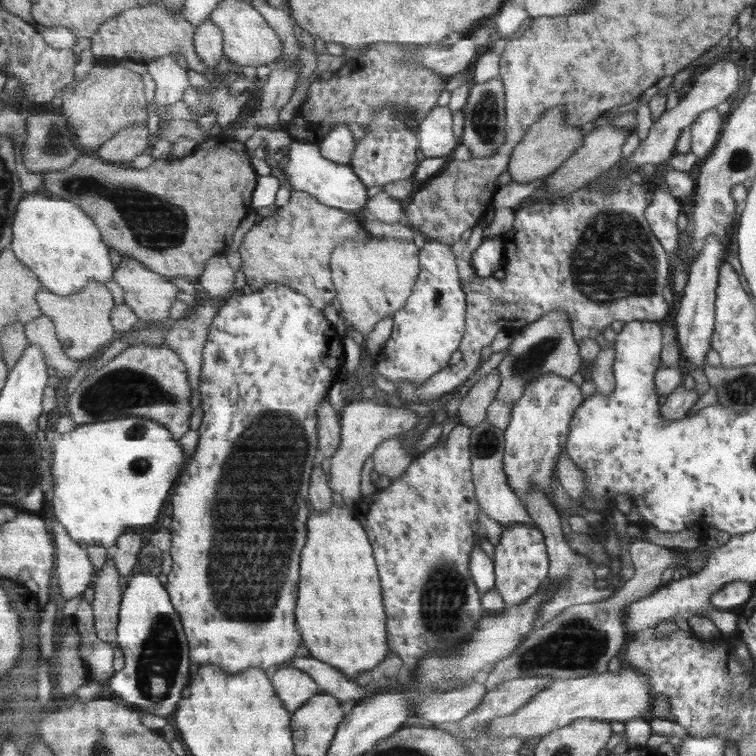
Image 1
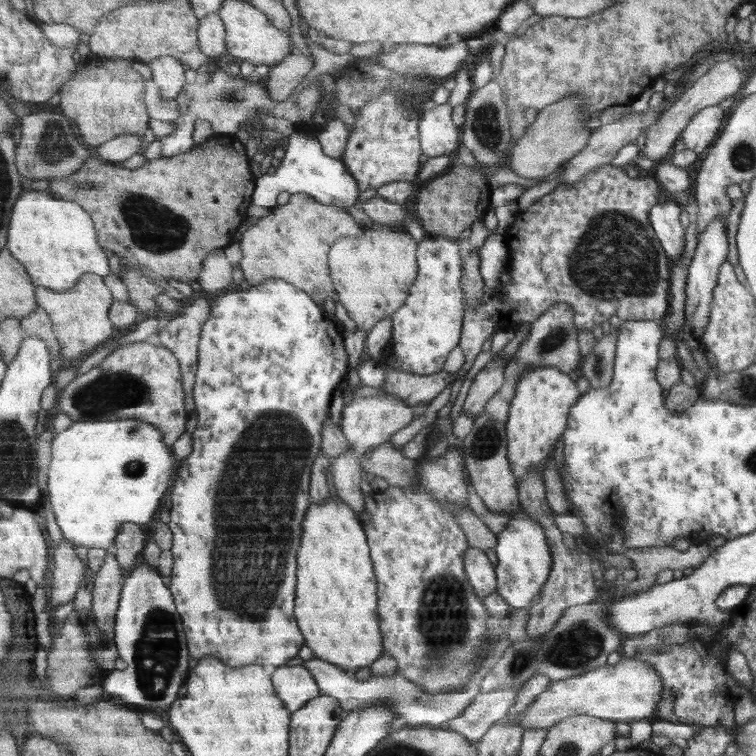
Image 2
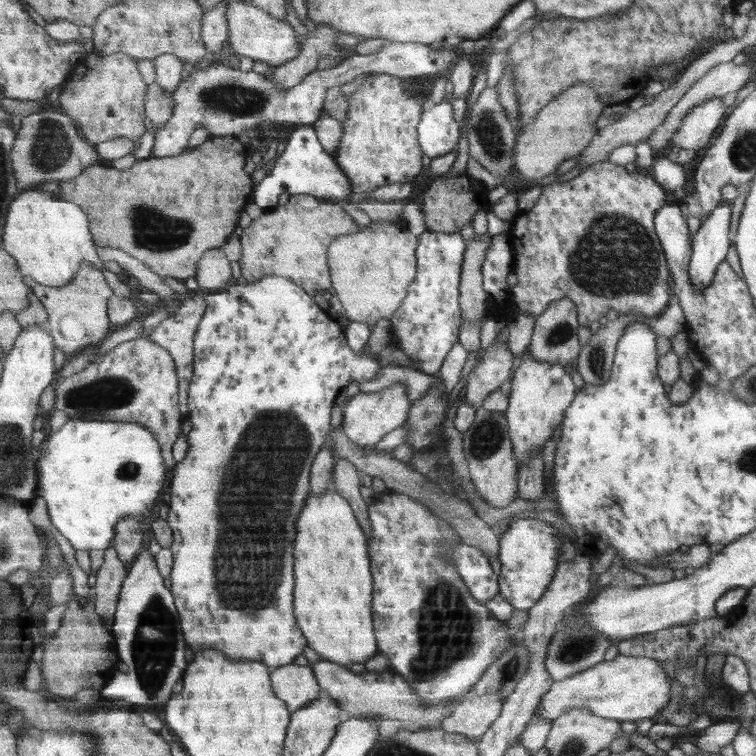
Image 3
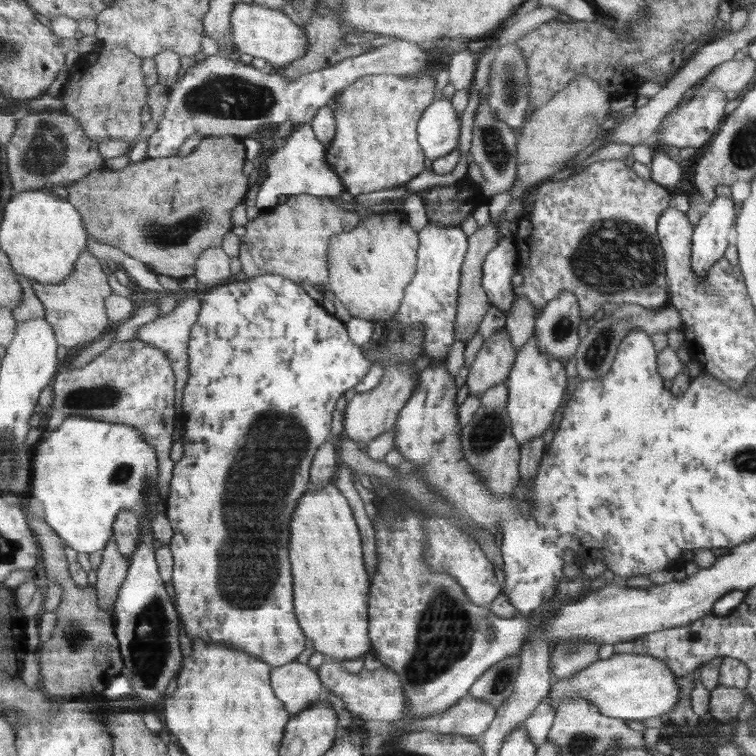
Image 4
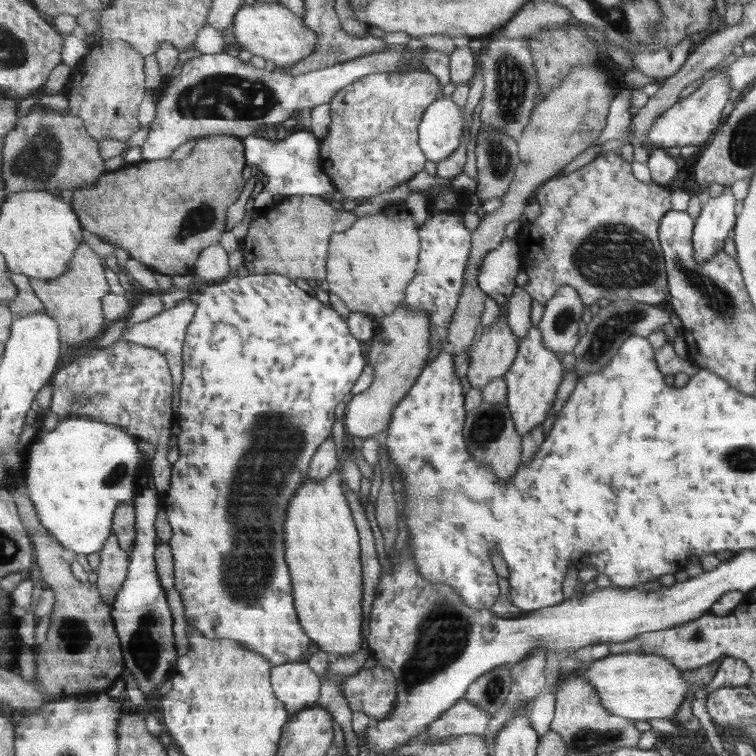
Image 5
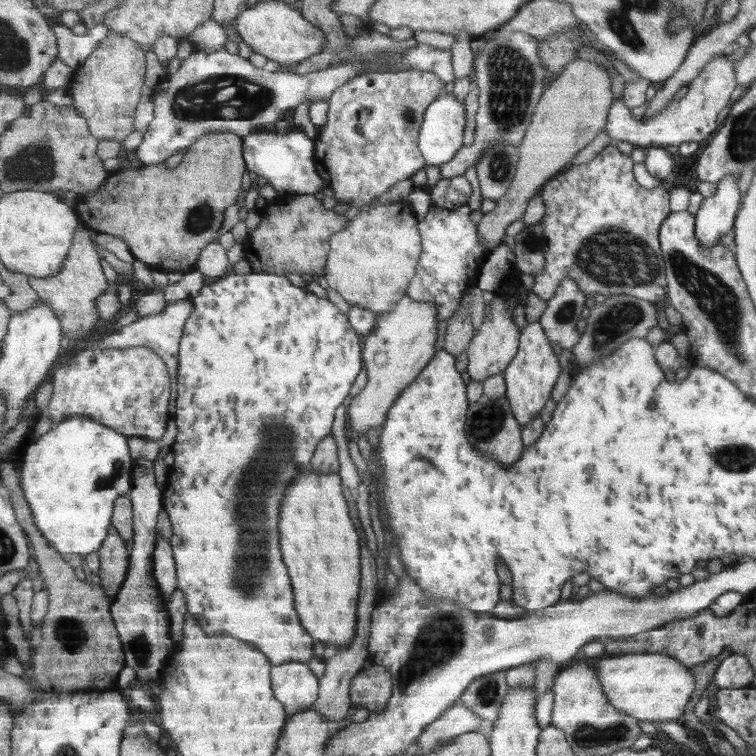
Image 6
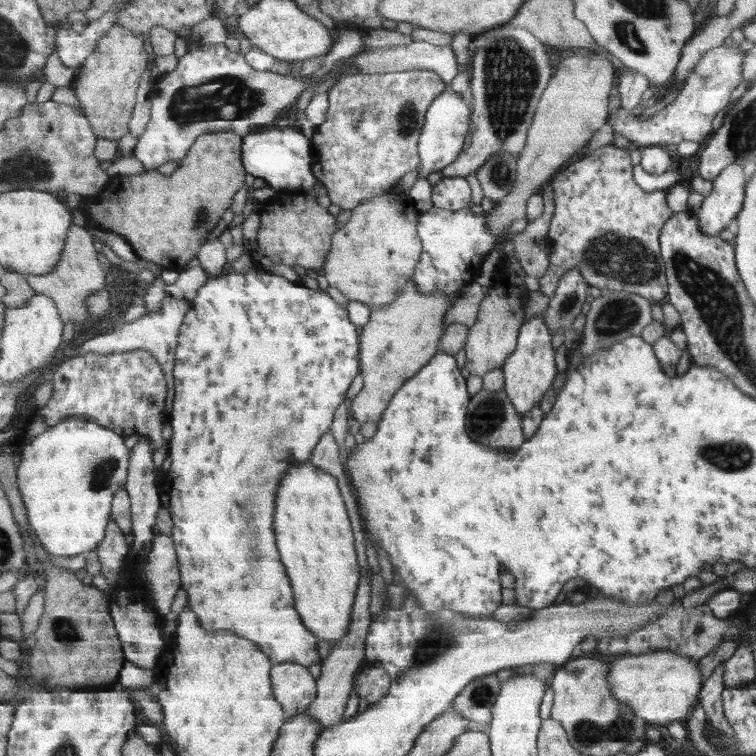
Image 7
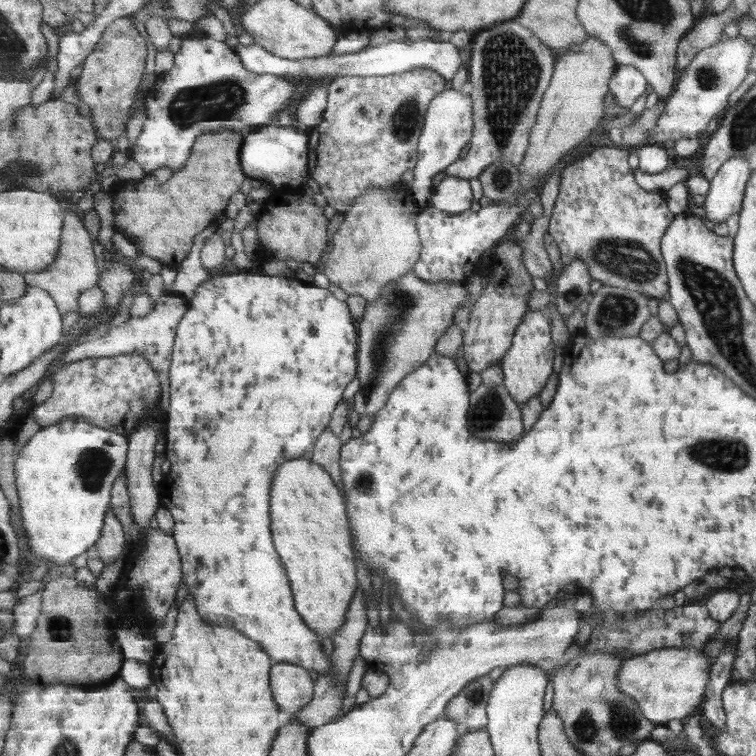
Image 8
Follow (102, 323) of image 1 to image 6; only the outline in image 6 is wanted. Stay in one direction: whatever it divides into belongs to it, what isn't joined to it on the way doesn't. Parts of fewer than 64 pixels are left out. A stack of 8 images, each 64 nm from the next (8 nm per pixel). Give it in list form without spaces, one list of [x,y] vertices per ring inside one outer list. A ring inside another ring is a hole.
[[[81,228],[73,237],[72,250],[59,274],[47,278],[30,276],[31,286],[42,300],[47,300],[47,303],[55,309],[57,317],[61,319],[64,336],[68,336],[69,339],[82,340],[93,332],[100,318],[96,300],[110,290],[107,276],[103,274],[101,268],[101,256],[97,254],[95,245],[87,232]]]

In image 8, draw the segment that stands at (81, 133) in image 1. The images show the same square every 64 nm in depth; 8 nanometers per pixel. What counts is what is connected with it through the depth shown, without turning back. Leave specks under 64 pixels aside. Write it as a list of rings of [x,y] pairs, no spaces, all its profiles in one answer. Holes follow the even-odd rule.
[[[119,17],[103,33],[95,52],[82,66],[84,69],[78,80],[80,99],[90,107],[94,126],[103,139],[111,141],[125,134],[125,124],[130,119],[137,88],[147,70],[147,41],[135,28],[133,17]]]

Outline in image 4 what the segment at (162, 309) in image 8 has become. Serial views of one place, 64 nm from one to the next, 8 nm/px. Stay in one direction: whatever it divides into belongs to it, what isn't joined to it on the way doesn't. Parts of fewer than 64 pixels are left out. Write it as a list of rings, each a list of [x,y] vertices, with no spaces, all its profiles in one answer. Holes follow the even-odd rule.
[[[196,292],[187,294],[181,298],[177,308],[173,312],[163,316],[162,318],[156,318],[153,321],[144,324],[138,332],[139,340],[148,342],[153,346],[163,349],[169,357],[169,362],[173,366],[173,374],[175,374],[175,410],[184,414],[183,401],[185,387],[189,378],[189,341],[192,336],[192,328],[199,320],[201,313],[201,299],[197,296]]]

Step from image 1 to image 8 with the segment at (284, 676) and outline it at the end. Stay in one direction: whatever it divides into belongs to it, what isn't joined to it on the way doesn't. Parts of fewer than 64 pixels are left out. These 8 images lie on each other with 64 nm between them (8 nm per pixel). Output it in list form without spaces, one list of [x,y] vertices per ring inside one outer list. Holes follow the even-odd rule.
[[[274,663],[270,683],[280,711],[285,718],[304,710],[316,693],[316,682],[304,667],[288,663]]]

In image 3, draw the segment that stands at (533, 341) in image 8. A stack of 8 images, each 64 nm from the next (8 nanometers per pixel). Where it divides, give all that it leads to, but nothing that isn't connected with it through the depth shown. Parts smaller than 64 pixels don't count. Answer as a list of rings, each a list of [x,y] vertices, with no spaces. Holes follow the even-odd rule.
[[[527,350],[516,357],[512,373],[508,405],[503,415],[513,447],[512,457],[519,467],[534,452],[541,451],[545,441],[553,436],[555,428],[560,428],[563,411],[573,400],[576,388],[571,383],[568,369],[554,362],[537,362]]]

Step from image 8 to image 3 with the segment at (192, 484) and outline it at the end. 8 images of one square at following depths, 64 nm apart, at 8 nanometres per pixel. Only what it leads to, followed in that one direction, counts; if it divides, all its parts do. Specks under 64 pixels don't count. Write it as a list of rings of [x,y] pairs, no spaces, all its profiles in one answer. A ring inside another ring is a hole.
[[[269,275],[264,276],[261,280],[257,282],[248,282],[247,285],[242,286],[241,284],[237,284],[234,281],[228,285],[227,288],[223,290],[215,291],[215,292],[206,292],[205,293],[205,302],[208,303],[207,309],[205,309],[205,317],[201,321],[199,328],[196,332],[195,337],[195,346],[194,346],[194,354],[196,355],[196,361],[194,362],[194,375],[189,387],[189,396],[187,398],[188,408],[191,412],[188,411],[189,420],[188,425],[191,427],[189,433],[189,451],[187,451],[187,456],[185,460],[177,463],[177,466],[174,468],[172,472],[172,485],[170,490],[170,505],[169,505],[169,513],[168,513],[168,523],[172,528],[173,533],[173,544],[170,548],[175,555],[174,558],[174,567],[172,570],[171,576],[171,589],[174,594],[174,598],[176,599],[176,607],[180,613],[180,621],[182,629],[184,630],[184,637],[187,642],[188,648],[194,653],[197,654],[199,650],[217,650],[223,652],[225,655],[229,656],[229,659],[233,659],[233,661],[253,661],[253,662],[261,662],[267,664],[269,668],[277,668],[287,666],[292,664],[299,656],[299,654],[304,655],[306,649],[309,648],[308,638],[304,635],[304,631],[301,630],[300,623],[296,619],[296,613],[293,614],[293,592],[295,592],[295,572],[293,572],[293,564],[295,564],[295,558],[293,558],[293,554],[295,554],[295,542],[297,538],[297,521],[301,516],[301,511],[304,509],[305,503],[311,495],[311,482],[310,477],[312,474],[312,466],[314,461],[316,460],[316,456],[321,453],[321,450],[324,449],[325,444],[327,444],[327,438],[331,432],[333,432],[334,428],[331,426],[331,410],[333,410],[333,404],[335,404],[335,400],[337,400],[337,396],[339,396],[339,392],[343,390],[346,386],[349,386],[351,382],[357,382],[359,385],[364,382],[369,382],[372,378],[375,378],[382,369],[381,364],[377,358],[372,358],[367,356],[366,354],[362,354],[356,352],[349,346],[348,337],[346,331],[339,326],[337,323],[337,319],[331,318],[328,312],[325,310],[321,310],[319,308],[319,304],[313,300],[312,295],[308,293],[304,289],[304,287],[299,286],[297,283],[294,283],[291,279],[279,276],[279,275]]]

